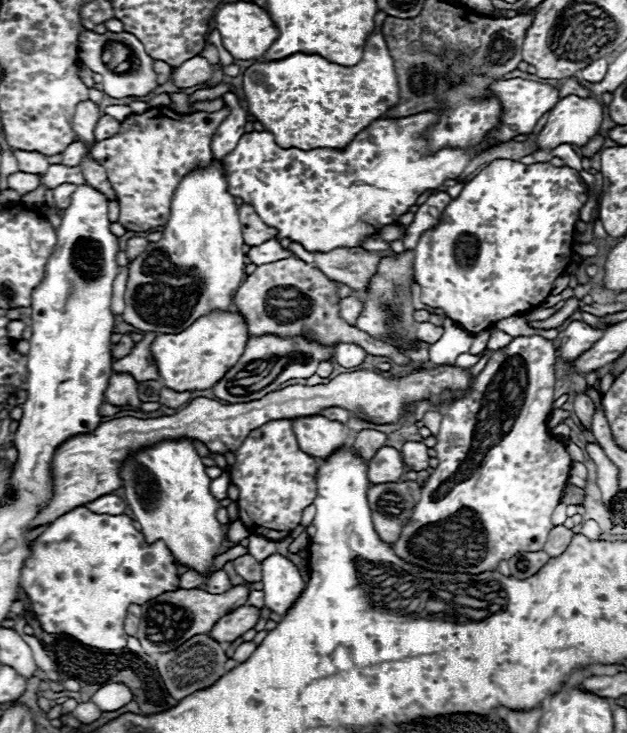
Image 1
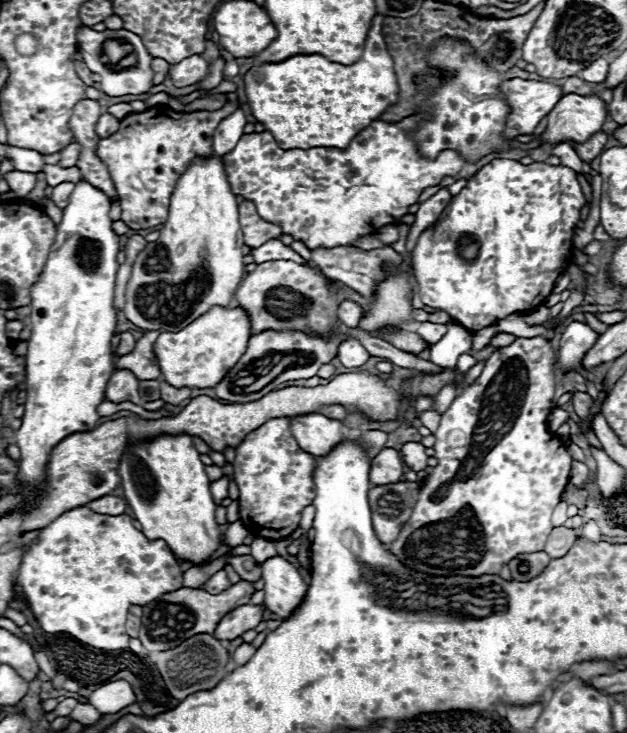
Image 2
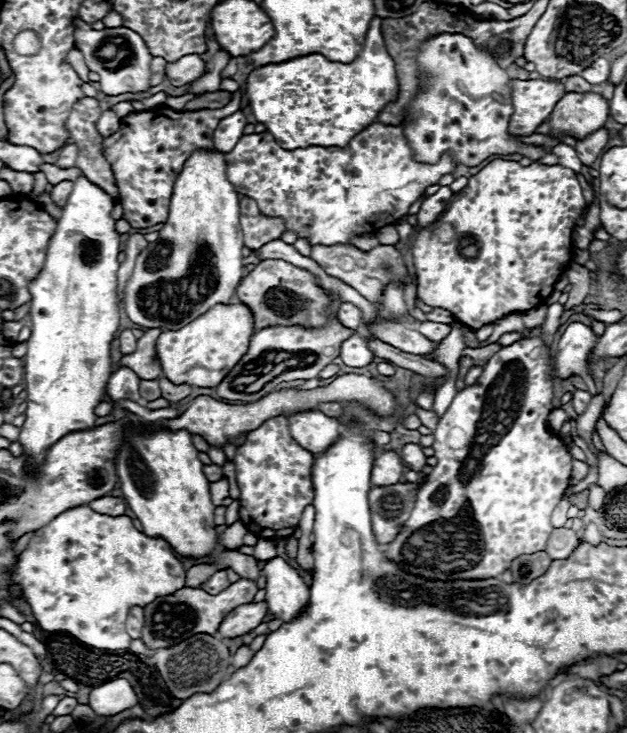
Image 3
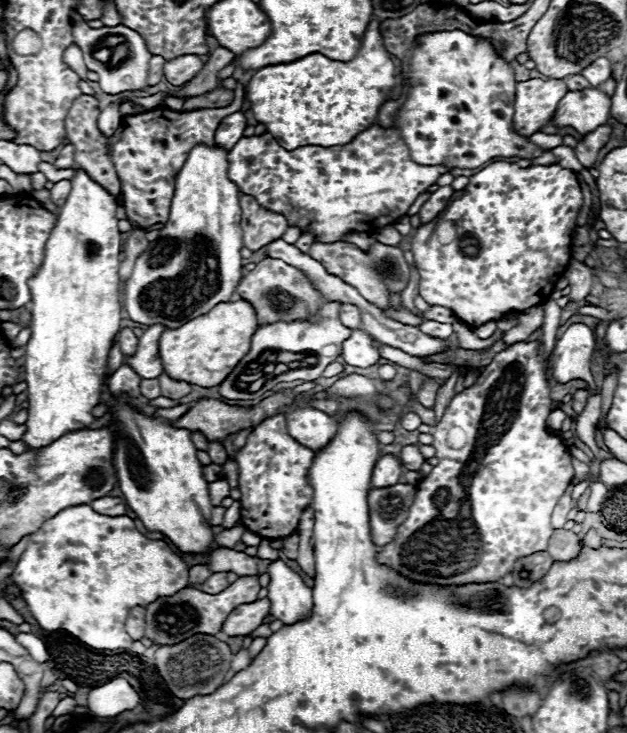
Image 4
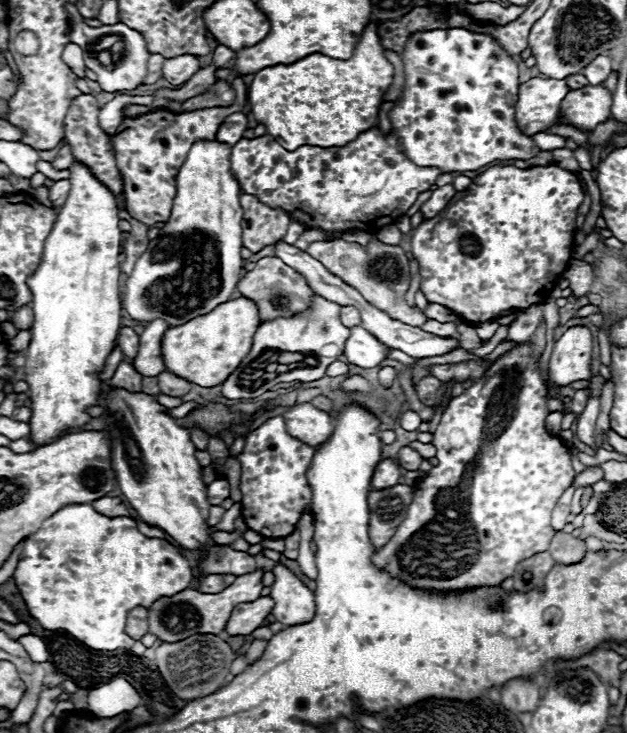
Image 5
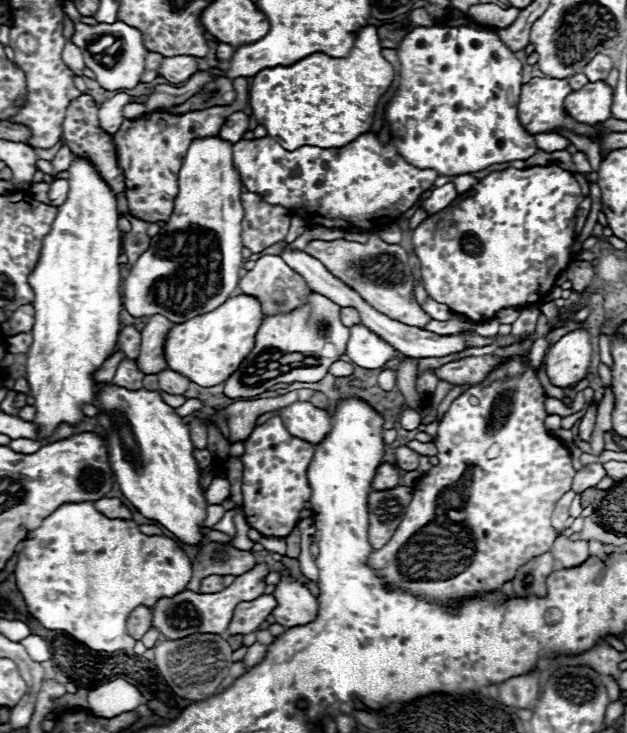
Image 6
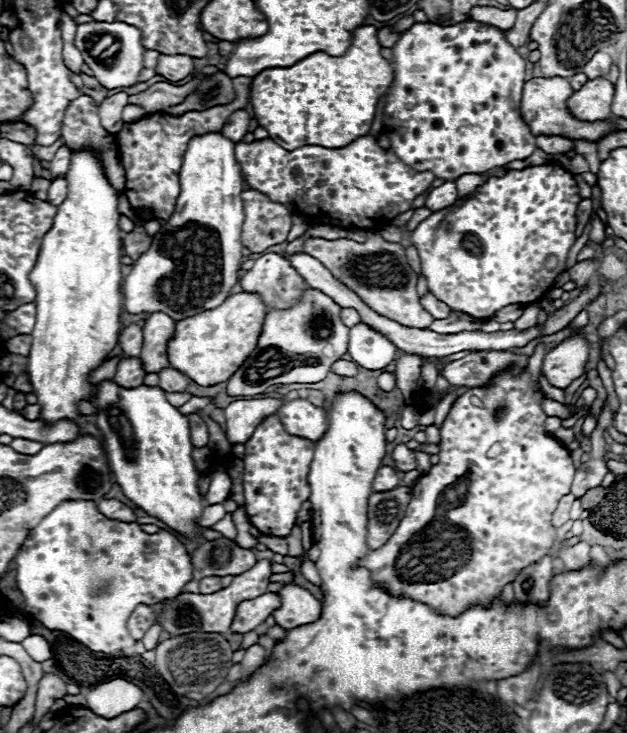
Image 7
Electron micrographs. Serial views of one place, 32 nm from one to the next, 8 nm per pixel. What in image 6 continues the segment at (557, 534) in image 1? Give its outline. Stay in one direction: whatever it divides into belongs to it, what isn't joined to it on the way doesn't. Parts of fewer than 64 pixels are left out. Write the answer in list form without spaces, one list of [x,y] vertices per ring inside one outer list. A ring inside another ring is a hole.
[[[558,536],[550,546],[550,554],[558,560],[564,568],[578,566],[588,558],[588,544],[584,540],[572,540],[570,536]]]

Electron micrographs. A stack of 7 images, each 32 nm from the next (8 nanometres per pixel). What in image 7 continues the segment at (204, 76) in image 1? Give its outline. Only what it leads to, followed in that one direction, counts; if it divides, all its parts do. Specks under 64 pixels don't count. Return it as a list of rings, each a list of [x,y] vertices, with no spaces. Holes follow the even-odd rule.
[[[176,54],[176,56],[160,56],[160,62],[156,66],[156,74],[164,76],[168,82],[176,84],[180,80],[184,80],[186,76],[190,76],[194,72],[194,58],[186,56],[186,54]]]

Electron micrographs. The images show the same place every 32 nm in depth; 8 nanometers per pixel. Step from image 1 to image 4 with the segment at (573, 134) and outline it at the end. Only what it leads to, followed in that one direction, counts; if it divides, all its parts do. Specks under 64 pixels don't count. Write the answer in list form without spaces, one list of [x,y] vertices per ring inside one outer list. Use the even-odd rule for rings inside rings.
[[[600,90],[568,92],[556,106],[552,124],[556,128],[574,128],[586,136],[610,118],[610,98]]]

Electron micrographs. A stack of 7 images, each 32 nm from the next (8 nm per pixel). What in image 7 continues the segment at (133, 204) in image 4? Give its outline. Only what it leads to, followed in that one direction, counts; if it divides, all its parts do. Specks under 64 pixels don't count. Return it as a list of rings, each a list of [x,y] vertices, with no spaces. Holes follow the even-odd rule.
[[[246,76],[234,78],[232,86],[236,92],[236,98],[224,106],[214,106],[208,110],[194,110],[182,116],[154,112],[136,122],[124,122],[122,130],[114,138],[120,150],[120,166],[126,172],[124,194],[130,202],[130,208],[138,216],[142,216],[144,210],[152,212],[152,218],[146,218],[146,220],[168,220],[172,216],[174,204],[178,198],[178,172],[180,172],[188,142],[196,134],[218,132],[232,112],[246,108],[250,102],[250,84],[252,84],[252,78],[246,78]]]

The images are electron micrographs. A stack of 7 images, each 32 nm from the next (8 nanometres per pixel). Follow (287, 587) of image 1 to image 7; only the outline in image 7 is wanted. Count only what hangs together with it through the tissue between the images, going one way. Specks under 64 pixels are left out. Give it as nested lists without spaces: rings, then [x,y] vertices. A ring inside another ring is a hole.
[[[284,584],[278,592],[280,608],[272,612],[278,626],[290,630],[294,626],[304,626],[320,616],[320,602],[298,584]]]

